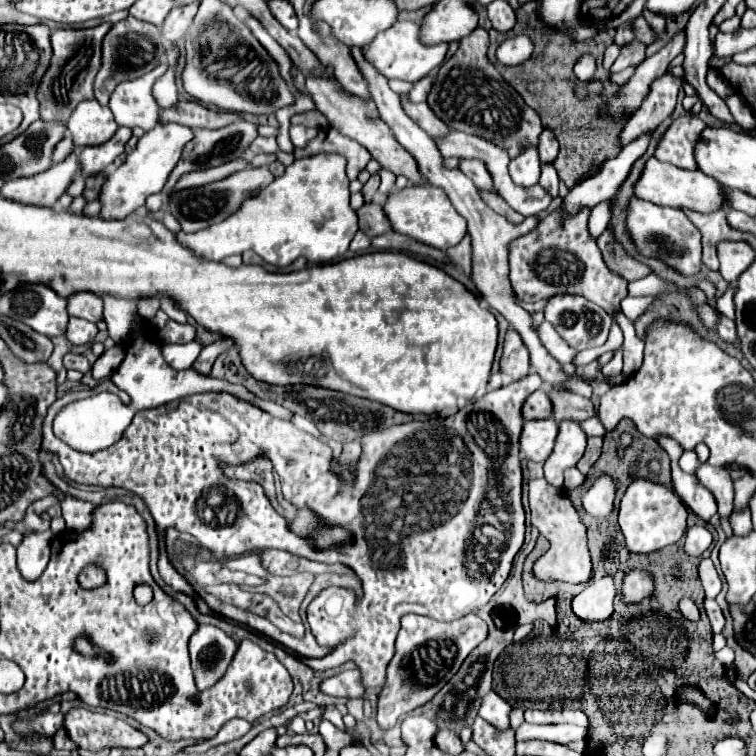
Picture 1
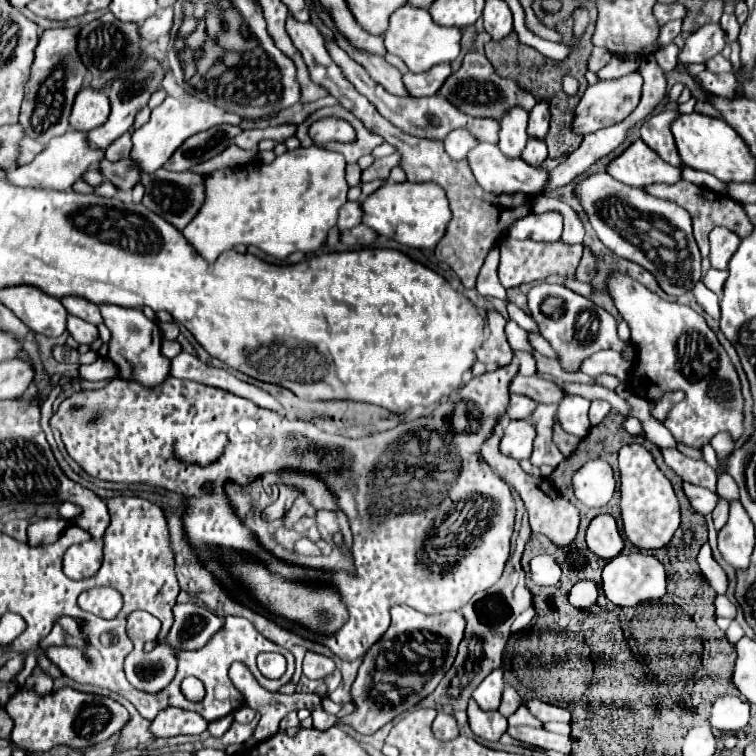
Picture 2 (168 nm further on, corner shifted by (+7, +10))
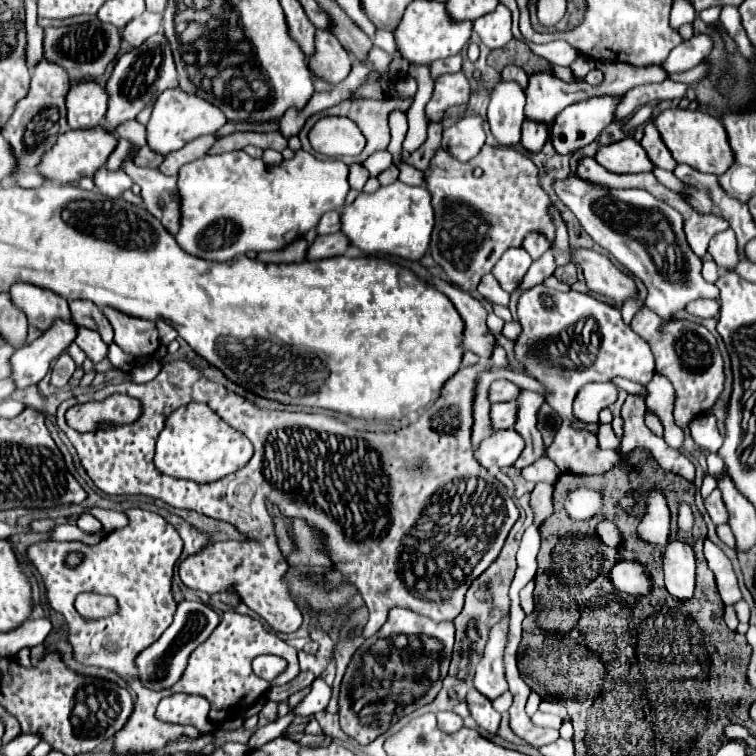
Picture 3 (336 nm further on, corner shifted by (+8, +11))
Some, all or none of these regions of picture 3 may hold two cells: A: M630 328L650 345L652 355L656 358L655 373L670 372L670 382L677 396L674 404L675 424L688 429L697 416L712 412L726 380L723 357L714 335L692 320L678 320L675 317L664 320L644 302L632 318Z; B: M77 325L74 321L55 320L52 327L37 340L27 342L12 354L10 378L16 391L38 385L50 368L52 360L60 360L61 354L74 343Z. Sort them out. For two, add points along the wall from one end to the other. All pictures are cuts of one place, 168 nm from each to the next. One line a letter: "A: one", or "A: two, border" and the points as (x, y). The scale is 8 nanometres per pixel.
A: one
B: one

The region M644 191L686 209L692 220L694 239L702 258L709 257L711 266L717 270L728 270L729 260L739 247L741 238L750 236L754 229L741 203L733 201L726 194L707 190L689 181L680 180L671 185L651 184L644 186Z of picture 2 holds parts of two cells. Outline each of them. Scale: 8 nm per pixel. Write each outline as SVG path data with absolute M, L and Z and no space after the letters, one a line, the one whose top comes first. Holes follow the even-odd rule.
M680 180L671 185L651 184L649 186L644 186L644 191L650 193L650 195L653 195L654 197L666 199L666 201L676 203L679 207L686 209L692 220L694 239L696 239L702 258L708 257L708 238L713 228L727 228L732 233L736 233L739 238L750 236L750 233L754 229L753 223L751 223L741 203L733 201L733 199L730 199L726 194L707 190L706 188L690 183L689 181Z
M715 227L708 238L708 257L711 266L717 270L728 270L729 260L733 257L741 238L724 227Z

